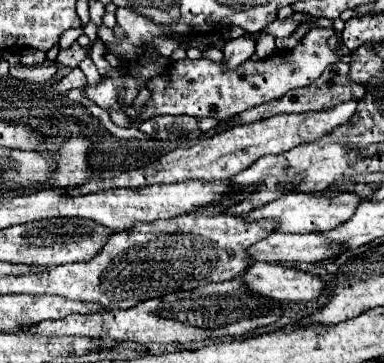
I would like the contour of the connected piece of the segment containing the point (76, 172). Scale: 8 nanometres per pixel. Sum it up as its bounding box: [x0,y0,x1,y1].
[45,135,89,187]

